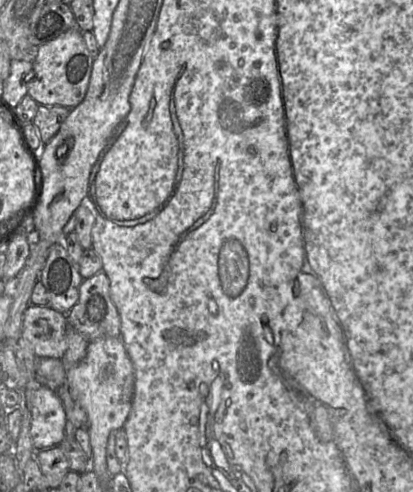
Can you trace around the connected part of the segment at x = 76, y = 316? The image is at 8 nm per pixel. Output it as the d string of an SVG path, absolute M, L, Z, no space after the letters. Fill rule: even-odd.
M102 270L80 284L79 298L67 313L67 323L89 342L100 337L121 337L120 316L110 297L110 281Z

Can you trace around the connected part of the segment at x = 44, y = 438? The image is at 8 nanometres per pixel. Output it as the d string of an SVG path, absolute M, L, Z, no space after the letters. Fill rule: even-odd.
M40 386L31 395L31 437L35 452L59 445L68 433L72 433L72 428L60 398L47 386Z

